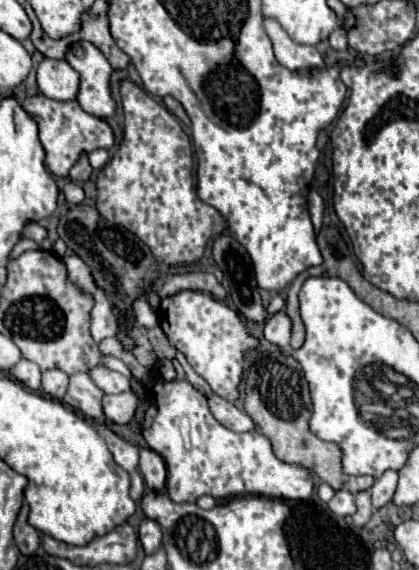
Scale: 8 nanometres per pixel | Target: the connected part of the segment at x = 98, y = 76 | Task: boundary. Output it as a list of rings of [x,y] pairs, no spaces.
[[[74,42],[66,52],[68,64],[80,74],[80,90],[76,100],[80,106],[98,118],[114,114],[114,100],[110,94],[110,72],[112,66],[92,46],[92,42]]]

